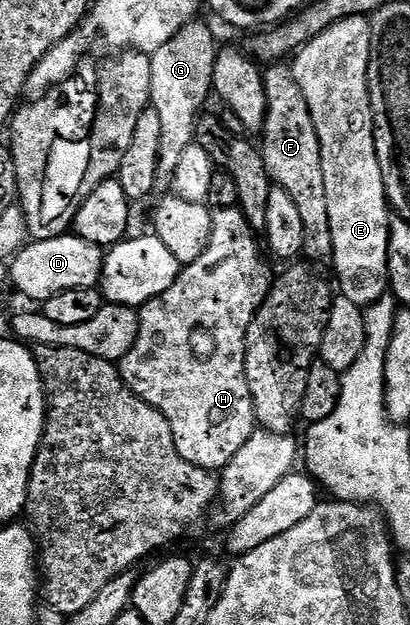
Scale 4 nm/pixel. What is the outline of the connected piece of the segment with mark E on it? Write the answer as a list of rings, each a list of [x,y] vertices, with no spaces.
[[[353,16],[347,20],[343,20],[340,24],[334,24],[333,27],[327,28],[325,32],[322,32],[317,39],[310,41],[307,45],[304,45],[299,52],[294,56],[291,65],[291,70],[294,78],[297,79],[298,86],[301,87],[301,91],[305,95],[305,99],[309,103],[309,111],[313,115],[313,123],[317,135],[319,136],[319,142],[323,148],[324,158],[329,162],[331,170],[327,172],[327,189],[326,197],[329,199],[329,217],[330,223],[333,227],[333,245],[335,251],[333,254],[333,262],[335,261],[335,269],[339,272],[339,285],[341,288],[342,296],[348,297],[354,305],[360,307],[368,307],[374,304],[375,301],[381,299],[381,297],[388,292],[389,282],[387,280],[387,260],[389,259],[389,231],[393,224],[393,217],[391,214],[391,207],[387,200],[387,186],[386,186],[386,174],[385,165],[380,153],[379,146],[375,137],[375,117],[374,106],[371,104],[371,95],[373,92],[372,86],[367,85],[368,79],[371,79],[371,68],[373,65],[374,54],[374,33],[371,29],[371,22],[367,17]]]

